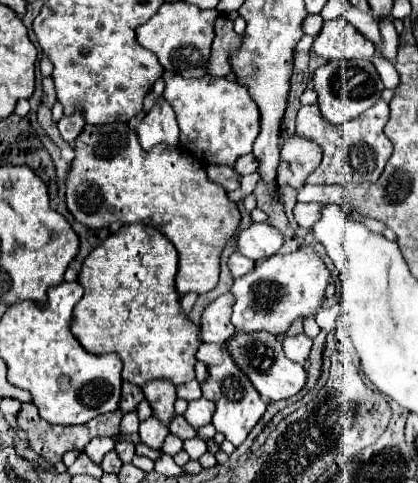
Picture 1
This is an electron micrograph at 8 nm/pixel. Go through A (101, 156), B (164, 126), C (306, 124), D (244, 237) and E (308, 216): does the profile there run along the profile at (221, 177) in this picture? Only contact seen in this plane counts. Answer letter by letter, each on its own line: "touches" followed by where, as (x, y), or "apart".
A: touches (213, 181)
B: apart
C: apart
D: apart
E: apart

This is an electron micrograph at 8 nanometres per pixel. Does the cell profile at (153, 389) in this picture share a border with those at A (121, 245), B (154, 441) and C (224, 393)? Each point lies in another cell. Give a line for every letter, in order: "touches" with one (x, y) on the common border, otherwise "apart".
A: touches (160, 379)
B: touches (159, 421)
C: apart

